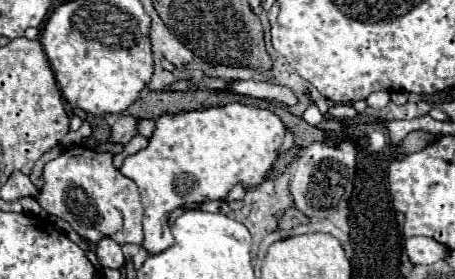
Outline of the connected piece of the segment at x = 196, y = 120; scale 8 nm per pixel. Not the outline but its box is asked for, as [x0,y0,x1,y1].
[121,104,285,254]

